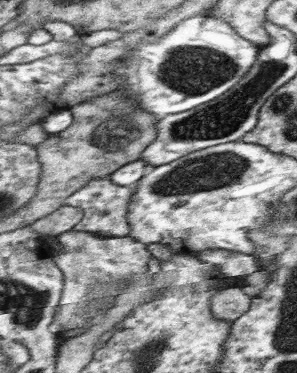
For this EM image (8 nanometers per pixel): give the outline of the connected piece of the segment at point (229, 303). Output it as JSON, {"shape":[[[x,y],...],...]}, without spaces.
{"shape":[[[230,282],[212,298],[212,311],[216,319],[234,323],[252,309],[253,297],[240,282]]]}

